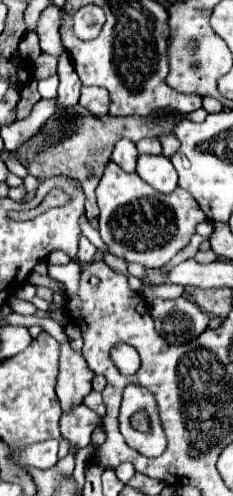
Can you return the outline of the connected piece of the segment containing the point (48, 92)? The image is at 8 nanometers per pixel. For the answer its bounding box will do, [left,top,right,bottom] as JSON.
[38,75,59,99]

